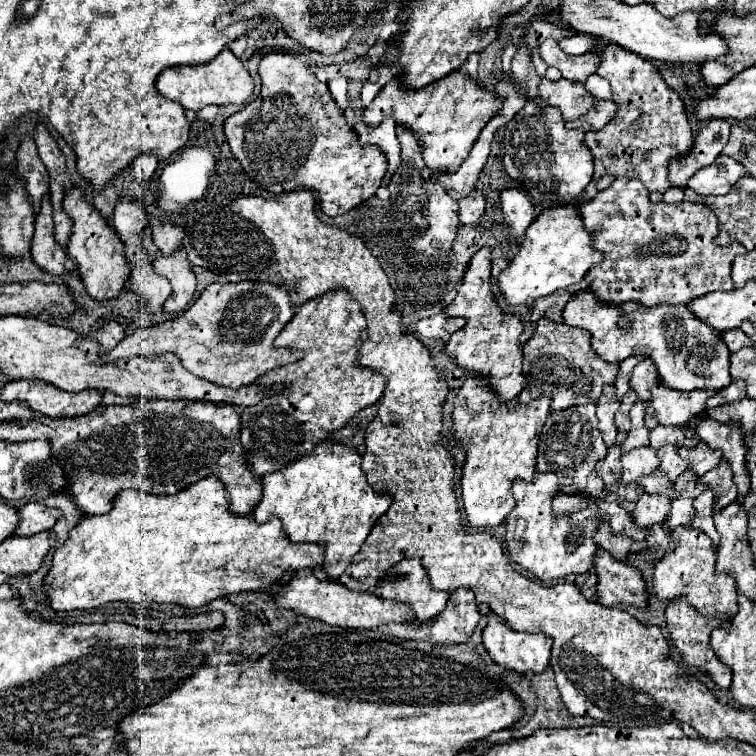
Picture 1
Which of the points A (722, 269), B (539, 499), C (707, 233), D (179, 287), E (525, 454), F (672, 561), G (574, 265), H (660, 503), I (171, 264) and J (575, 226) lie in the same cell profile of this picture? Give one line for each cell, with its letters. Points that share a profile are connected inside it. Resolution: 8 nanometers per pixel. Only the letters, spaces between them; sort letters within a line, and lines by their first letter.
A C
B
D I
E
F
G J
H

